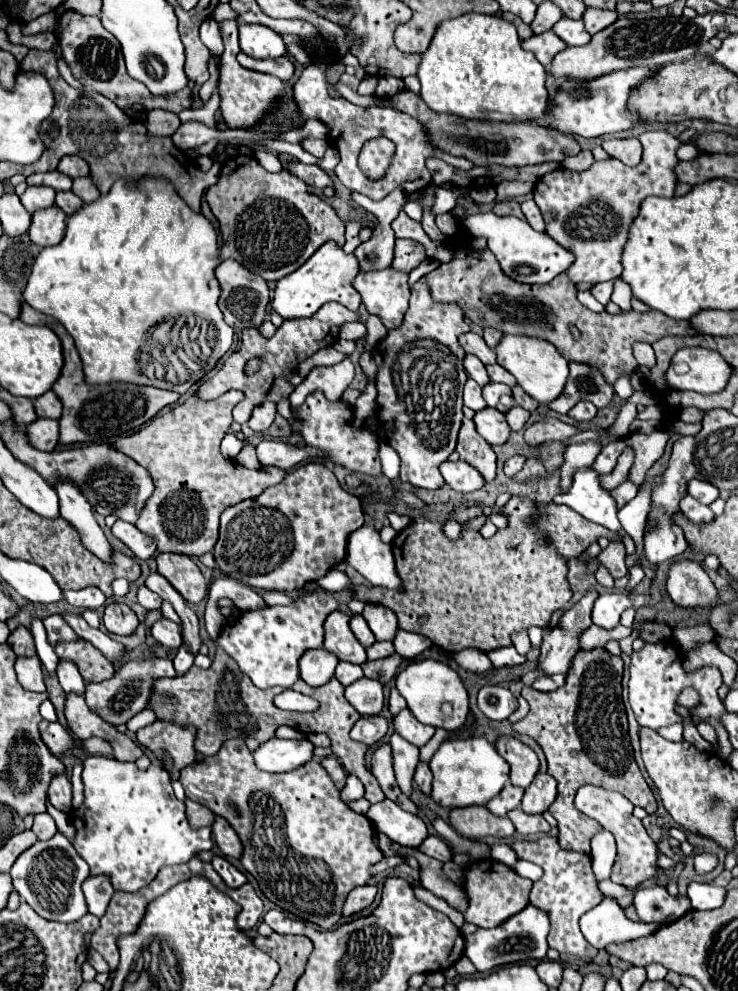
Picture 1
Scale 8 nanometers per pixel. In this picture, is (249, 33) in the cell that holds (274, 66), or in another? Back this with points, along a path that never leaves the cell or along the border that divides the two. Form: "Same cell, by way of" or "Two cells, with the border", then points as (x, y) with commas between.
Two cells, with the border (241, 51), (244, 52), (244, 54), (247, 54), (248, 56), (257, 59), (281, 58), (282, 56), (288, 54)

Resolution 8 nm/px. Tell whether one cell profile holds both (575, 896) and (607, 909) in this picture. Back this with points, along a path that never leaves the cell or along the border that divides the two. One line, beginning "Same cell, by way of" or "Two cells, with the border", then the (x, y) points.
Two cells, with the border (599, 951), (584, 938), (579, 921), (586, 912), (592, 910), (594, 906), (598, 906), (605, 897)

